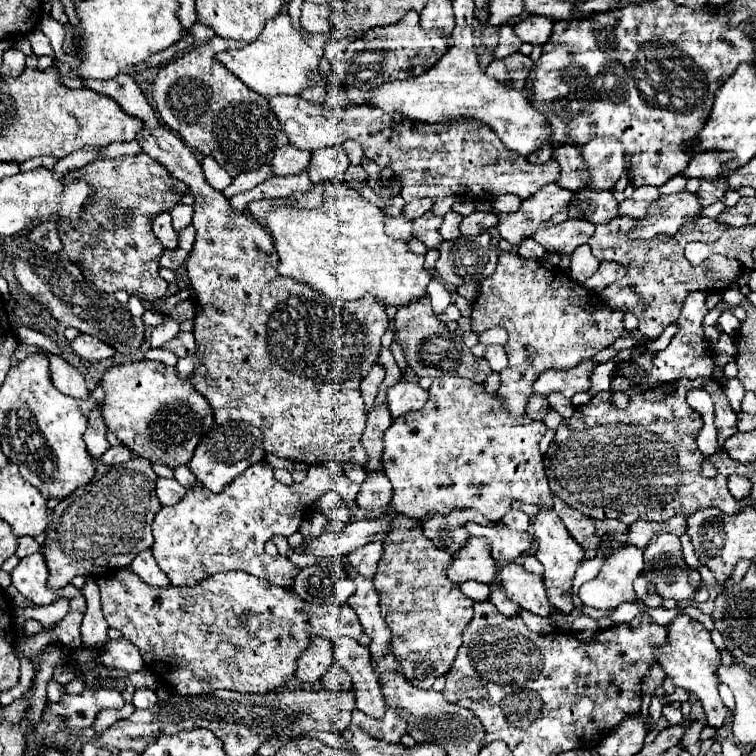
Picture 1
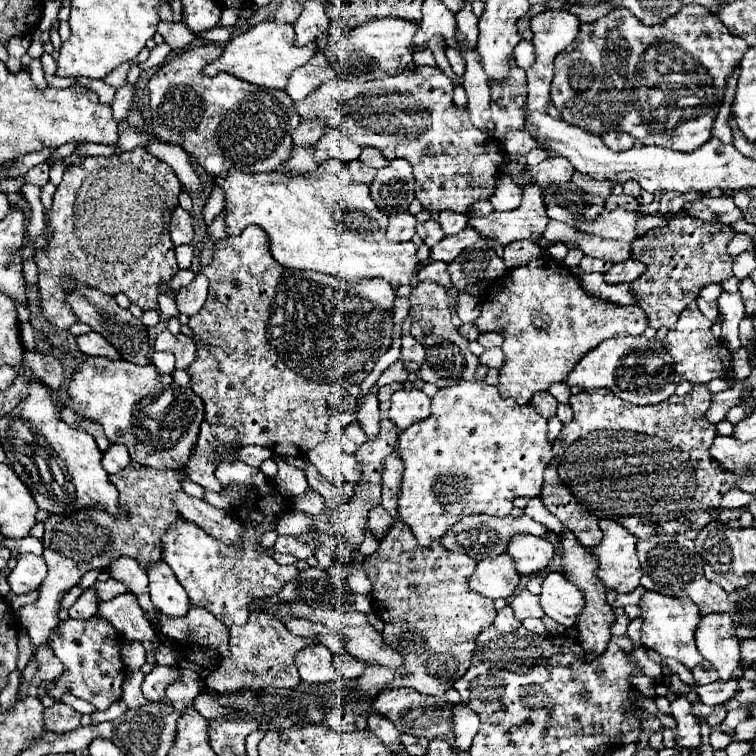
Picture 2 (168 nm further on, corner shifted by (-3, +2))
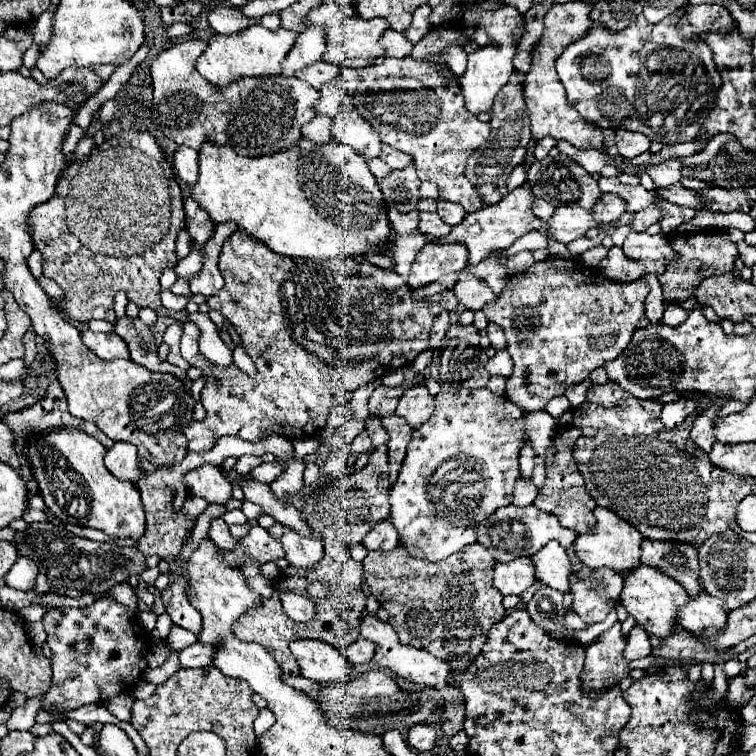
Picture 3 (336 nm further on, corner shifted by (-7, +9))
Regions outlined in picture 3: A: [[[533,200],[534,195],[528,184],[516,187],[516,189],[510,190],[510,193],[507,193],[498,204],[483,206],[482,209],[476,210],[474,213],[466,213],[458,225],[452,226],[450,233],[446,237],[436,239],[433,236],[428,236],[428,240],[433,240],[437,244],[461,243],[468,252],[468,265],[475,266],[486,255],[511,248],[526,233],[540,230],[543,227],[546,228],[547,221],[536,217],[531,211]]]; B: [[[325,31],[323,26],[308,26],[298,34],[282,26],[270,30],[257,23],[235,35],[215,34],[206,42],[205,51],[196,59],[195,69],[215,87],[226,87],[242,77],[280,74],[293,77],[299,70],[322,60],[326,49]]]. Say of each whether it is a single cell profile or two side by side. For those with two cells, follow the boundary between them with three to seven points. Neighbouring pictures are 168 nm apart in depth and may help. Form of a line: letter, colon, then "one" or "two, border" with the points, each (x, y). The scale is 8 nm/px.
A: one
B: two, border (298, 34), (292, 47), (281, 62), (282, 73)

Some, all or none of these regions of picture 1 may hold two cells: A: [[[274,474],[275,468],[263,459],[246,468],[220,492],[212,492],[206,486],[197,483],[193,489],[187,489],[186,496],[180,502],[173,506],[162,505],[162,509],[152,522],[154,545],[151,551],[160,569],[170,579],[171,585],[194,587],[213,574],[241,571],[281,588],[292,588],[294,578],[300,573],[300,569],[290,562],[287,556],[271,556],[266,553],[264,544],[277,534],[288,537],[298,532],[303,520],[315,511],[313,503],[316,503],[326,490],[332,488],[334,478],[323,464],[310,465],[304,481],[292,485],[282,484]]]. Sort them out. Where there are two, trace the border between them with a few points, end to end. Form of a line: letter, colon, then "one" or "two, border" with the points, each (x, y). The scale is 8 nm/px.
A: one

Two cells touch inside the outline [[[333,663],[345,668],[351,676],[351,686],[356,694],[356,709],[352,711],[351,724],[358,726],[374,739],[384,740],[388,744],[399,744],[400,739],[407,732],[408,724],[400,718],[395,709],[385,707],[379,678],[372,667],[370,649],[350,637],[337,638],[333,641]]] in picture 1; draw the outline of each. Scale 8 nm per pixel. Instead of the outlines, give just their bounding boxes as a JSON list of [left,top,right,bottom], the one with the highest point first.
[[333,637,385,718],[351,709,408,744]]

